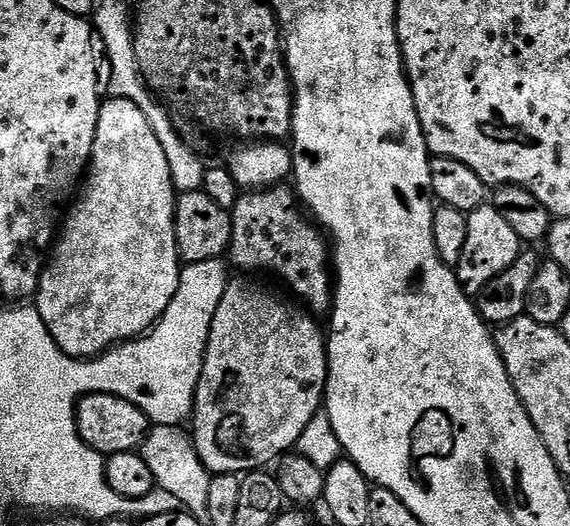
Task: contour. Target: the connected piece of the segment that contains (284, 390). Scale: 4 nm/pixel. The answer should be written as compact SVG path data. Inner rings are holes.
M232 277L228 281L225 296L221 296L221 304L217 304L217 316L213 316L195 393L195 447L212 475L242 475L267 468L284 454L294 451L309 420L320 413L327 393L327 343L324 331L319 331L315 323L318 321L306 309L290 306L273 291L250 282L247 279L250 277L239 277L243 278Z

